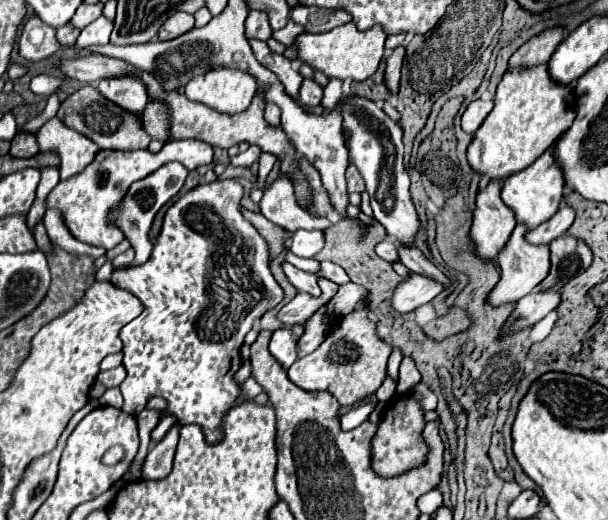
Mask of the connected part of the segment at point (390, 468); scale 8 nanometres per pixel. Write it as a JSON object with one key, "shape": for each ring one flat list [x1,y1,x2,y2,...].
{"shape":[[397,395,387,401,381,421,377,425,377,433,371,441,371,467,375,475,379,477,399,477,411,469,417,469,425,465,429,447,423,441,423,427,425,427,425,417,421,403,413,395]]}

